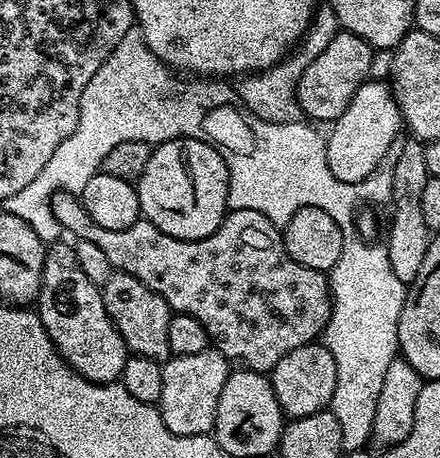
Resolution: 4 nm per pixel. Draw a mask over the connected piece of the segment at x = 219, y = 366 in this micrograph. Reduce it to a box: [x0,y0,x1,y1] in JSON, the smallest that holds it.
[158,348,229,436]

